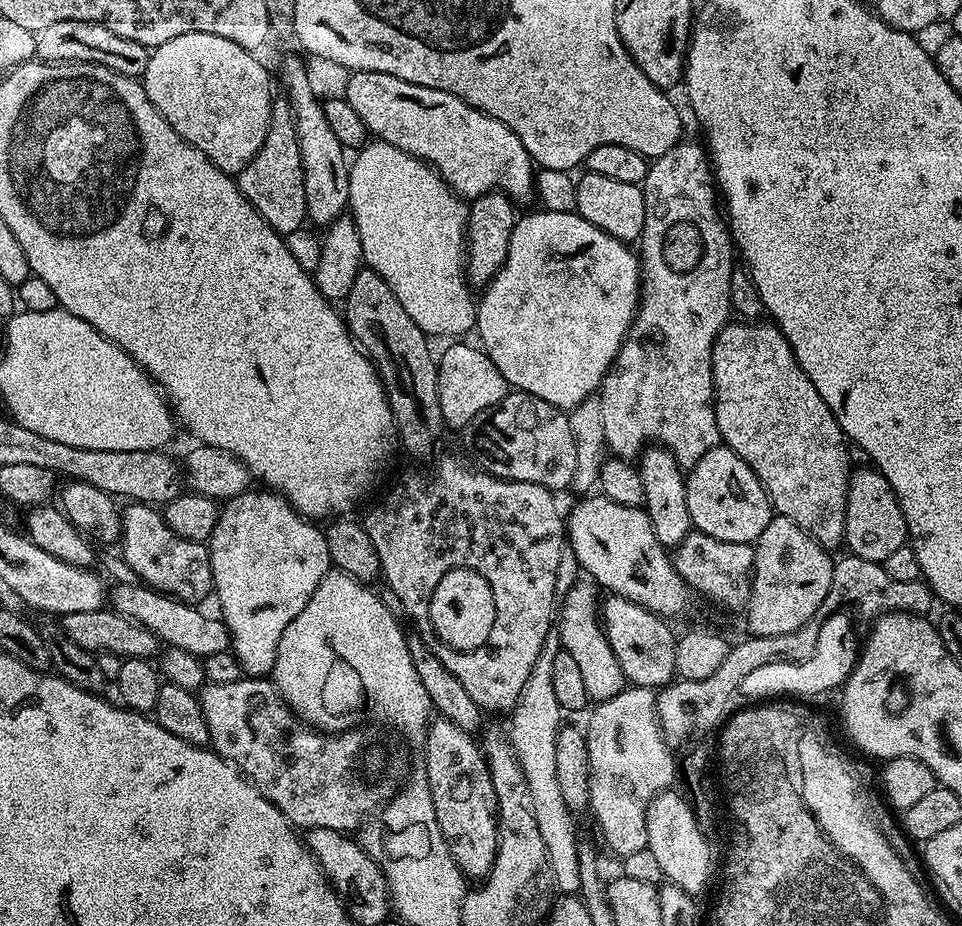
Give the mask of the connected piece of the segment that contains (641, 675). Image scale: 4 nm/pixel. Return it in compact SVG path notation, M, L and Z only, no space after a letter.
M605 595L599 609L605 637L622 668L625 681L637 688L659 690L677 679L674 650L677 637L667 619L621 596Z

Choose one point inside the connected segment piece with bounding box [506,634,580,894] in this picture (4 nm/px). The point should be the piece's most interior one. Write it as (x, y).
(536, 720)

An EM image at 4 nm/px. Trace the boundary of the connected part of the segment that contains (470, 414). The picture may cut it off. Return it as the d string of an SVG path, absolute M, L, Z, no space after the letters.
M452 342L444 353L439 353L436 373L438 374L438 398L442 406L444 423L449 429L463 429L478 413L495 408L504 401L510 391L509 384L498 374L498 366L479 347L471 348L468 342Z

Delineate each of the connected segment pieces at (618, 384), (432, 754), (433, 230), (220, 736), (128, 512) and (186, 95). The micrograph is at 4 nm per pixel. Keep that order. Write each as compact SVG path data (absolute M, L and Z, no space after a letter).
M681 142L675 144L670 150L666 150L666 154L655 157L649 163L648 173L642 187L644 189L644 201L646 202L646 222L642 226L642 234L638 241L640 286L636 315L632 318L632 329L628 331L624 345L618 350L615 364L604 375L604 382L598 389L598 399L602 406L604 443L607 451L613 457L636 458L639 457L642 446L651 442L653 445L666 448L672 452L676 461L682 466L691 466L698 462L698 458L702 458L702 454L706 454L706 450L715 448L721 443L718 422L716 421L716 400L712 396L712 347L718 338L718 334L724 329L725 324L729 323L734 312L732 299L730 298L734 248L730 243L729 225L718 207L718 189L714 183L713 173L710 171L710 157L703 143L687 144L687 142Z
M436 718L429 723L422 741L424 747L423 776L428 781L434 802L434 818L442 830L442 838L465 877L487 877L496 864L500 841L498 798L494 794L488 757L471 731L454 726L454 722Z
M373 139L364 145L355 153L356 161L351 161L348 169L348 208L352 221L356 224L358 238L362 242L362 254L367 267L373 268L374 271L394 290L394 298L402 302L402 310L414 318L414 322L424 331L424 335L429 338L435 336L452 336L448 338L464 338L467 332L471 333L476 327L476 306L477 301L472 300L473 289L468 283L466 275L466 233L468 231L468 209L469 205L461 197L453 192L448 183L436 173L435 168L424 161L398 150L398 146L390 146L384 140Z
M242 678L225 684L205 683L198 697L212 751L235 764L297 829L329 828L345 834L355 833L362 822L379 812L400 791L409 775L407 762L386 745L379 744L370 733L363 732L360 726L332 735L305 724L280 697L271 679Z
M132 502L120 514L120 538L118 552L129 564L135 579L154 588L165 596L182 600L186 604L199 605L199 600L209 599L212 587L212 567L207 543L190 542L178 538L170 526L166 526L163 511L151 504Z
M205 32L178 34L178 38L170 38L170 42L162 42L162 46L151 49L146 62L146 70L142 77L146 94L150 98L150 102L154 102L158 114L162 114L162 118L166 118L166 122L170 122L170 126L174 126L176 133L185 142L198 150L202 150L202 154L206 154L206 158L210 158L210 162L214 166L218 166L222 171L229 174L238 174L252 161L254 154L258 154L258 150L262 150L262 142L266 142L266 134L272 121L272 106L274 103L272 84L274 88L274 80L273 77L272 80L268 77L267 70L260 65L260 60L256 56L259 55L255 51L238 46L238 42L230 42L230 38L218 38L218 34L206 34Z

